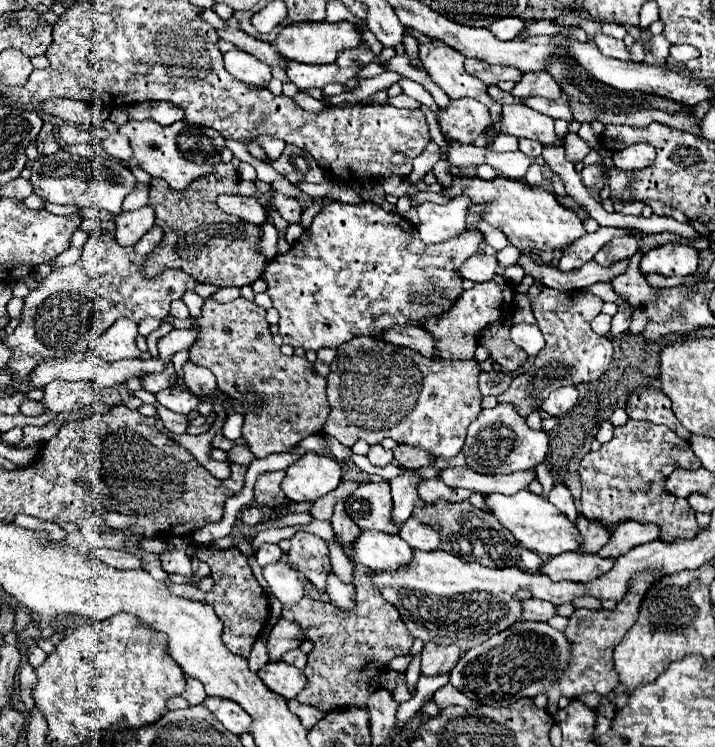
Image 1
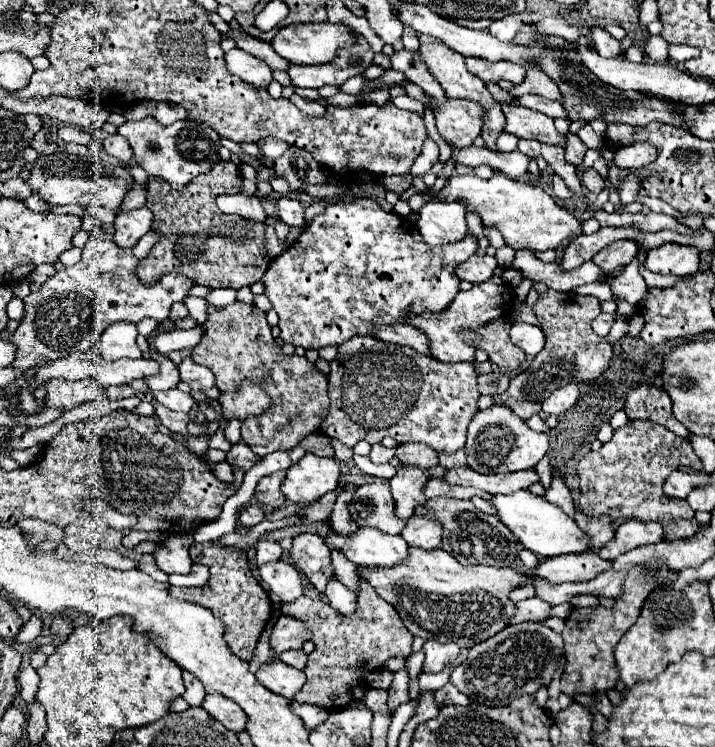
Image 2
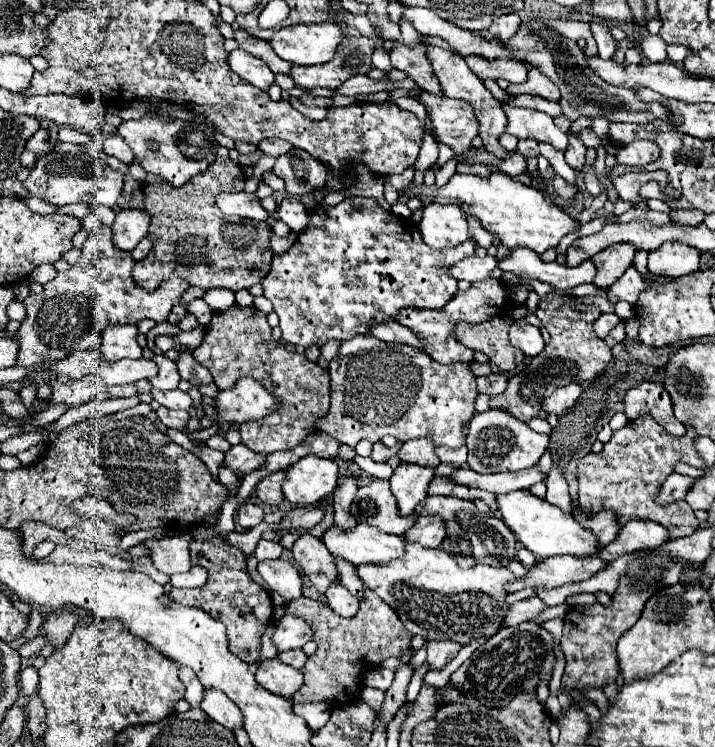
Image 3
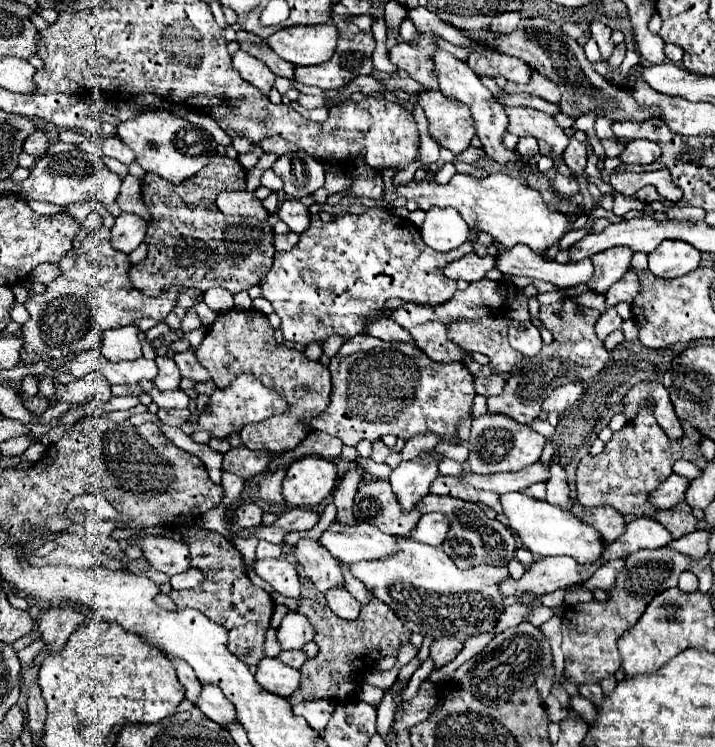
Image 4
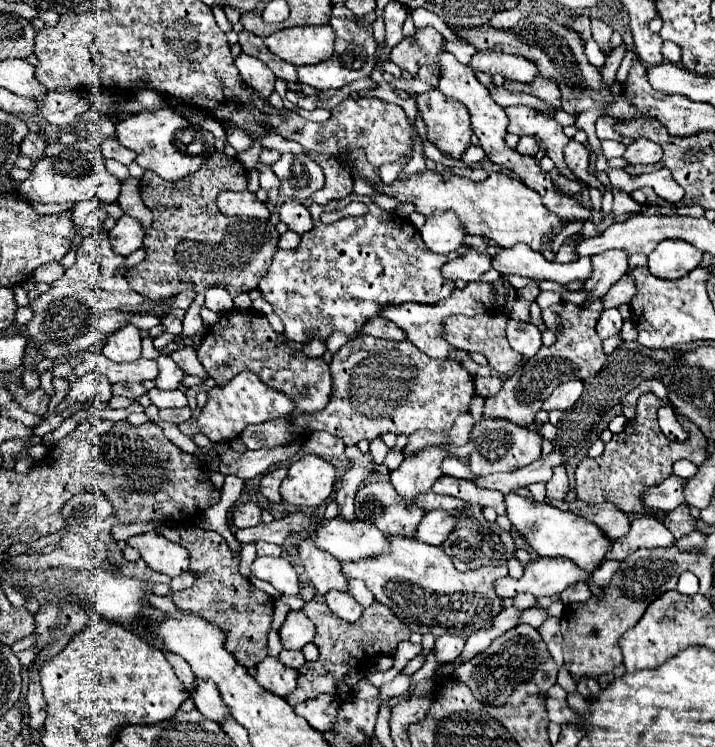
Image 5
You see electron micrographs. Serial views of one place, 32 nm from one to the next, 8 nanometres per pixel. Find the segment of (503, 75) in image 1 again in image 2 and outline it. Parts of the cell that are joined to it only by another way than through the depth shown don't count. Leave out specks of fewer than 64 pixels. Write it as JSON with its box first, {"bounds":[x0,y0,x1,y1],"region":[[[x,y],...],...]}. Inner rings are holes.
{"bounds":[466,58,526,84],"region":[[[466,58],[466,66],[472,74],[476,74],[484,82],[508,80],[512,84],[520,84],[526,76],[524,66],[514,64],[514,62],[504,62],[504,60],[488,62],[488,60],[480,60],[480,58]]]}

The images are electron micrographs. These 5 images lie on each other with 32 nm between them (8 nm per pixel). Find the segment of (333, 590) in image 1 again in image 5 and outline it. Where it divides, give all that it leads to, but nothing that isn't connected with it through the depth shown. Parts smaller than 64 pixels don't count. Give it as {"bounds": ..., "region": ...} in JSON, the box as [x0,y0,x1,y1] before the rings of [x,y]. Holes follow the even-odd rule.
{"bounds":[324,592,364,622],"region":[[[328,592],[324,598],[328,608],[346,622],[356,622],[364,612],[364,608],[348,592]]]}

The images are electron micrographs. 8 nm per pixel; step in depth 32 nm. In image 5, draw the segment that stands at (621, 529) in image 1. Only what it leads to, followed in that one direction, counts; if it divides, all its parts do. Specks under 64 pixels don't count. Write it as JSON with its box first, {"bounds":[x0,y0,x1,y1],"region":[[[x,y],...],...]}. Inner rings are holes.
{"bounds":[606,516,676,560],"region":[[[640,516],[632,522],[628,536],[616,540],[612,552],[606,558],[610,560],[624,560],[628,554],[636,552],[638,548],[656,548],[656,546],[674,546],[676,538],[672,532],[654,516]]]}

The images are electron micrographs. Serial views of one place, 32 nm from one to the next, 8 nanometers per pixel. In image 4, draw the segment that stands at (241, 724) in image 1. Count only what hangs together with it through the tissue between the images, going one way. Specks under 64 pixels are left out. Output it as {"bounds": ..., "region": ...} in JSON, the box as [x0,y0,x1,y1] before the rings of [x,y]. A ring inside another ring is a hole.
{"bounds":[196,684,236,726],"region":[[[202,684],[202,692],[198,696],[196,706],[204,716],[208,716],[220,726],[228,724],[228,720],[236,722],[236,710],[232,708],[232,704],[226,702],[224,694],[220,694],[220,688],[216,688],[214,684]]]}

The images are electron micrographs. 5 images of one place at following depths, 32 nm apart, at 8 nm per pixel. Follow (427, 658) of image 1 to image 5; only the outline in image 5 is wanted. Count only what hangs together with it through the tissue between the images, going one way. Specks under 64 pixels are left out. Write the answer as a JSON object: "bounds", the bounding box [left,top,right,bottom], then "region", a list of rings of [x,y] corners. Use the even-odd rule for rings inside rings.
{"bounds":[434,634,466,662],"region":[[[446,634],[446,636],[440,636],[436,640],[436,646],[434,646],[434,652],[436,656],[440,658],[440,662],[452,662],[456,660],[456,656],[462,654],[464,650],[464,644],[466,644],[466,636],[454,636],[454,634]]]}

